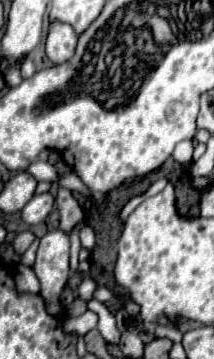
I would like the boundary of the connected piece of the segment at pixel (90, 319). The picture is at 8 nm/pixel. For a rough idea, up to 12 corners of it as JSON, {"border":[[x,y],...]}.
{"border":[[96,312],[66,318],[64,330],[84,336],[98,324]]}

